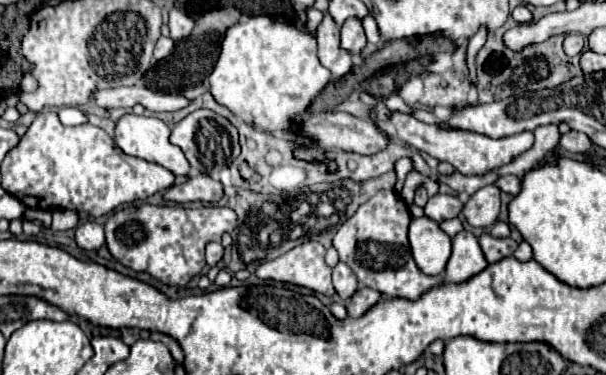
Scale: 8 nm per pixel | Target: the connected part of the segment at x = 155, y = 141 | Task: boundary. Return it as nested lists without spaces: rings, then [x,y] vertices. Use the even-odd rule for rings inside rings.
[[[127,113],[115,125],[115,143],[127,155],[133,155],[133,157],[139,157],[139,159],[145,159],[145,161],[159,163],[165,169],[173,171],[175,175],[187,175],[191,167],[189,167],[183,151],[179,147],[175,147],[175,145],[169,143],[169,133],[171,133],[169,127],[161,119],[157,119],[157,117],[147,117],[147,115],[141,115],[139,117],[139,115]]]

